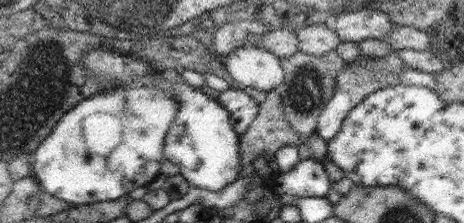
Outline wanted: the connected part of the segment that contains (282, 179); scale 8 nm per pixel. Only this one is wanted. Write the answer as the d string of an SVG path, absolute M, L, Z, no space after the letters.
M305 159L299 161L289 173L277 175L277 195L289 193L297 197L325 197L331 189L331 181L323 169L323 161Z

